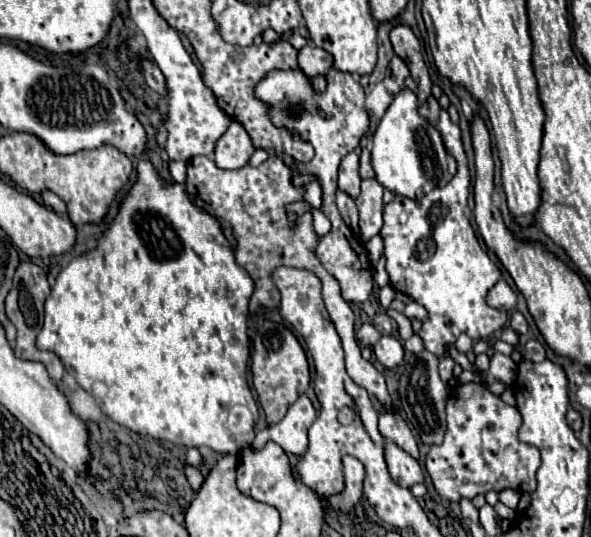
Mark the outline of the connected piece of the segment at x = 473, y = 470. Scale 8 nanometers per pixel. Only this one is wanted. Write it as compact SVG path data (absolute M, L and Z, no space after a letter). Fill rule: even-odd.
M471 382L459 384L447 402L447 430L441 444L431 446L425 468L433 480L437 494L449 502L473 498L489 490L501 492L513 488L517 492L533 492L535 472L541 464L539 450L519 440L521 414L505 404L485 386Z

